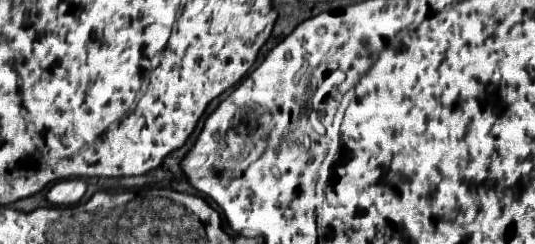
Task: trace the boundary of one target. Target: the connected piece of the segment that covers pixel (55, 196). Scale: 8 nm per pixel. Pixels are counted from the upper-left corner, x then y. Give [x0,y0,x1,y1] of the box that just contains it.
[45,179,87,205]

